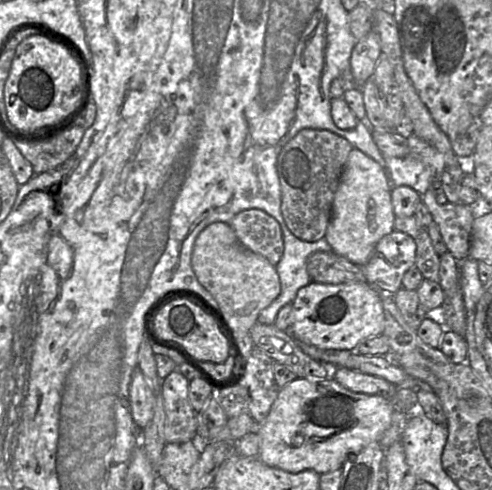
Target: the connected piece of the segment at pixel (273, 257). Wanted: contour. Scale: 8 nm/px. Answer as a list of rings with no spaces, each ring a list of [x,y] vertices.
[[[247,209],[236,214],[228,223],[243,247],[263,256],[274,266],[279,263],[284,241],[275,218],[260,209]]]

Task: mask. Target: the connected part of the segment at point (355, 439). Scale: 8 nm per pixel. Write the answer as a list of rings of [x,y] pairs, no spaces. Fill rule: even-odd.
[[[296,378],[279,390],[266,419],[257,425],[260,437],[258,458],[266,465],[291,473],[313,470],[318,474],[341,468],[351,455],[372,442],[379,442],[392,422],[395,405],[389,398],[353,392],[328,378]]]

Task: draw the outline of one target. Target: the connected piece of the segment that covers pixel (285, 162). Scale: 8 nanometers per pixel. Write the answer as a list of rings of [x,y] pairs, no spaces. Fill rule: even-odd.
[[[311,128],[299,131],[282,148],[277,160],[281,212],[289,230],[299,239],[314,242],[325,237],[335,192],[352,148],[340,135]]]

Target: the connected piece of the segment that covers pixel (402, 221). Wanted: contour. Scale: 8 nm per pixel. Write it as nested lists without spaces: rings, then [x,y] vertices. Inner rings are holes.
[[[415,216],[396,217],[394,229],[411,236],[416,244],[415,265],[424,279],[439,282],[440,257],[432,245],[428,229],[422,227]]]

